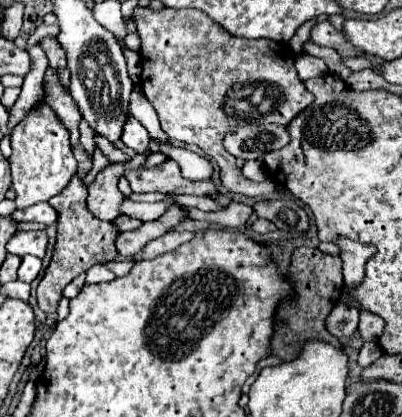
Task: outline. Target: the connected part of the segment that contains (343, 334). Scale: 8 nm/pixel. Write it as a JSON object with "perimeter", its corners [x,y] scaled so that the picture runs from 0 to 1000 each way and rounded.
{"perimeter":[[[838,729],[808,767],[818,801],[828,801],[833,811],[868,811],[888,791],[888,777],[893,777],[888,743],[863,739],[853,729]]]}

